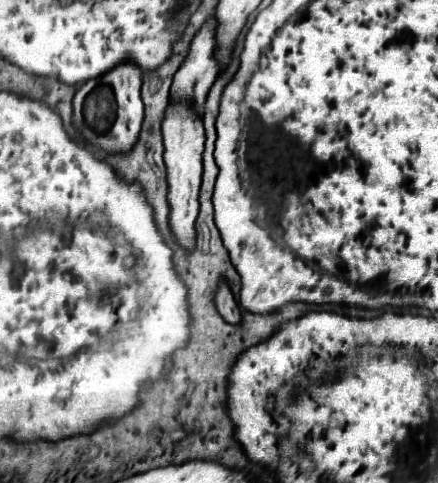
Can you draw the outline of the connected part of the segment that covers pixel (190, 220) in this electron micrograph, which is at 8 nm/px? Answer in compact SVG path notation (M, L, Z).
M170 103L166 109L166 117L162 121L164 135L164 163L168 173L168 205L170 205L170 229L178 241L178 245L192 253L196 247L196 217L198 217L198 191L202 183L202 151L204 151L204 125L200 117L188 105Z

